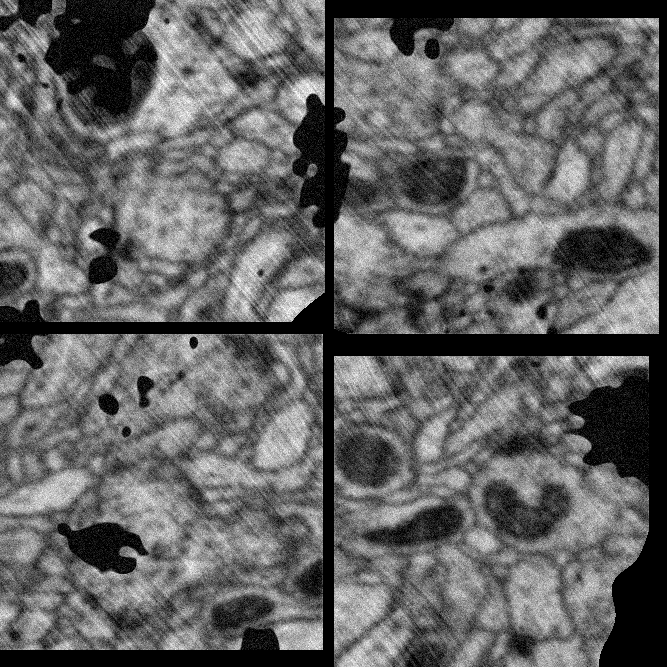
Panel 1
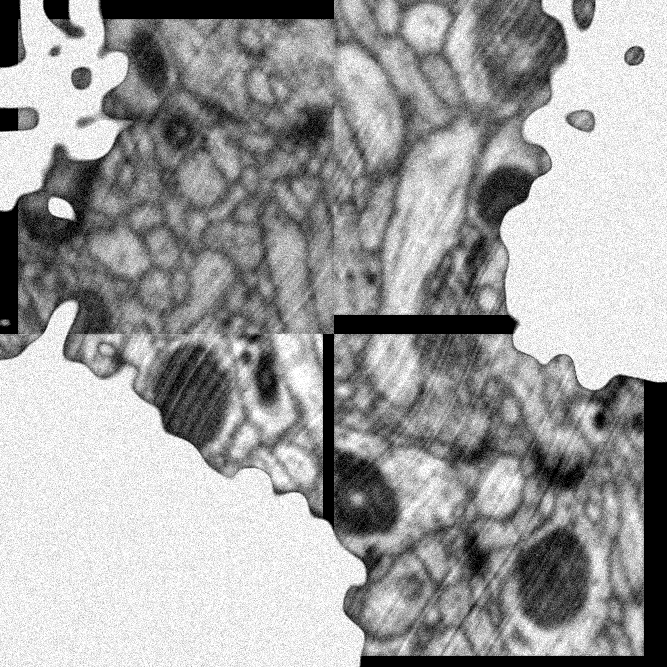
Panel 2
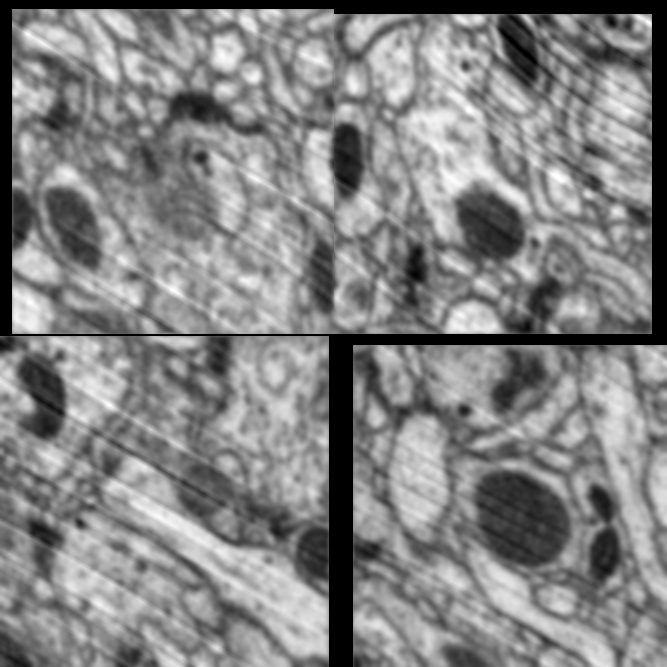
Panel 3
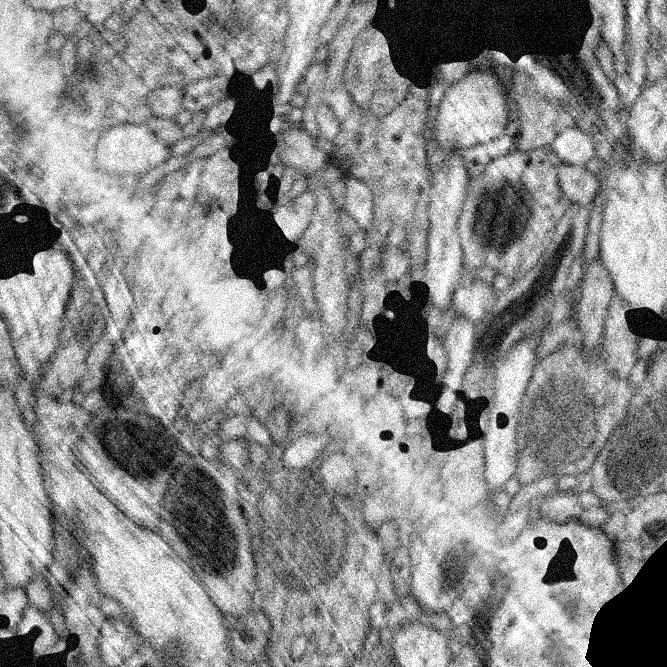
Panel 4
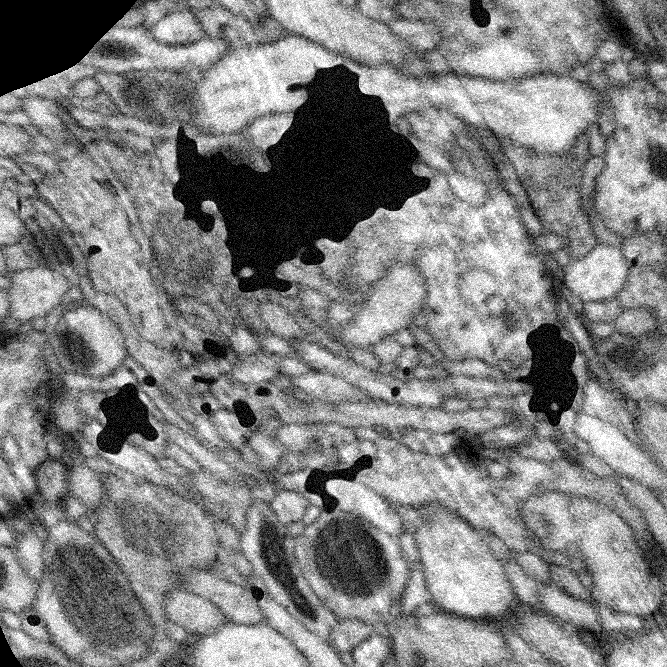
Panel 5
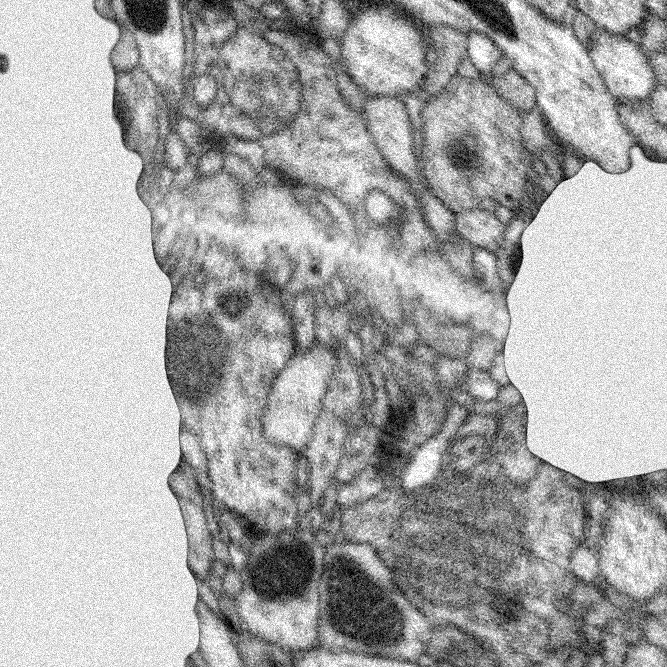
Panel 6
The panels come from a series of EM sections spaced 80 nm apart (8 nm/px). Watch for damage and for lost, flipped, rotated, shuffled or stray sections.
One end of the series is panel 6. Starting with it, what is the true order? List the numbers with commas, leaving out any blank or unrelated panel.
6, 4, 5, 3, 2, 1

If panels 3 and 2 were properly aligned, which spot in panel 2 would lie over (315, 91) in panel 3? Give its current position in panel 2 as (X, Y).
(179, 161)

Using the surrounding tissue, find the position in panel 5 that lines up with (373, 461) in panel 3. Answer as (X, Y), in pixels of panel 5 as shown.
(513, 547)

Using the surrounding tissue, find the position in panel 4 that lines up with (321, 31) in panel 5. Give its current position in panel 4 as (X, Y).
(35, 509)

